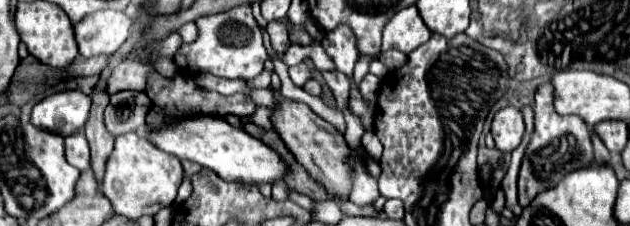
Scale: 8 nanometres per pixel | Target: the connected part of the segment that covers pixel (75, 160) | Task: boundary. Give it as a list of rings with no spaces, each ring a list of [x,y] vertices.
[[[83,131],[71,137],[65,137],[65,149],[67,149],[67,161],[73,167],[77,167],[79,171],[91,169],[91,153],[89,153],[89,145]]]

